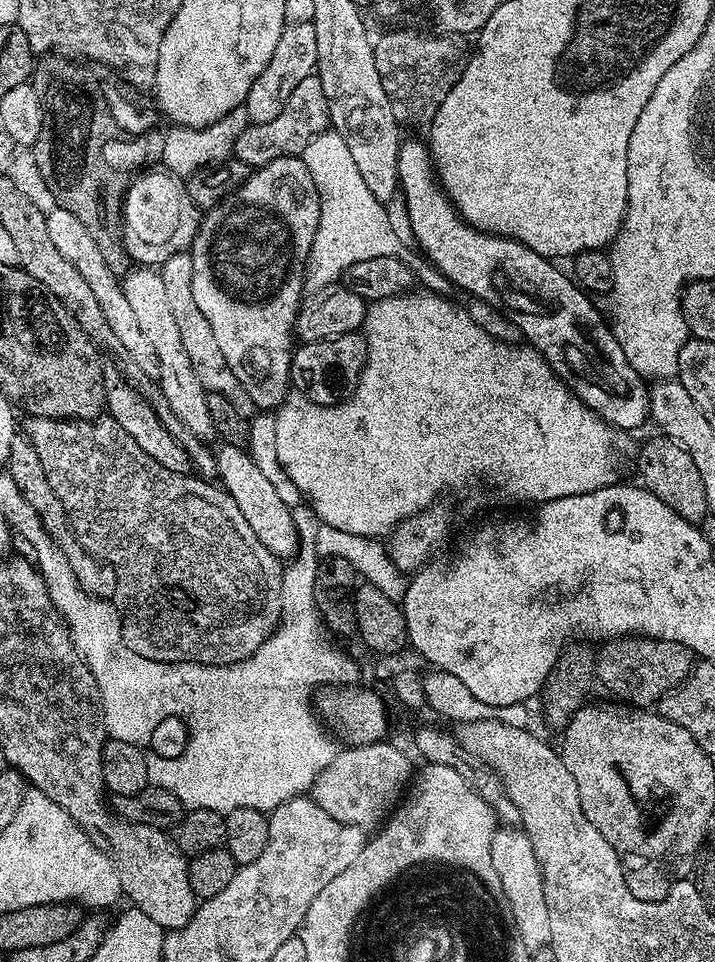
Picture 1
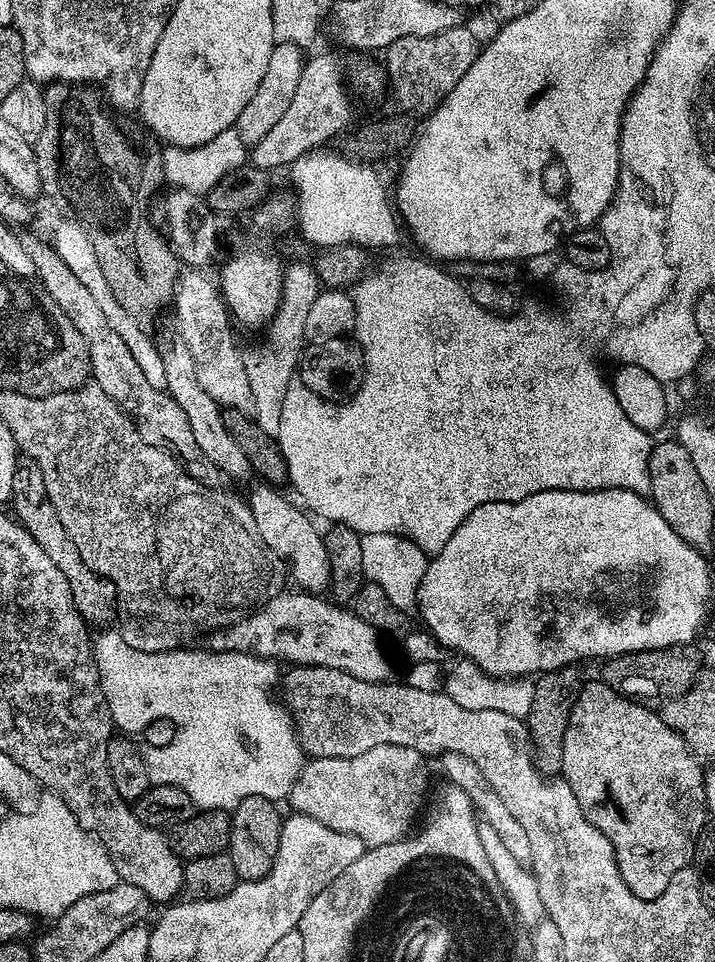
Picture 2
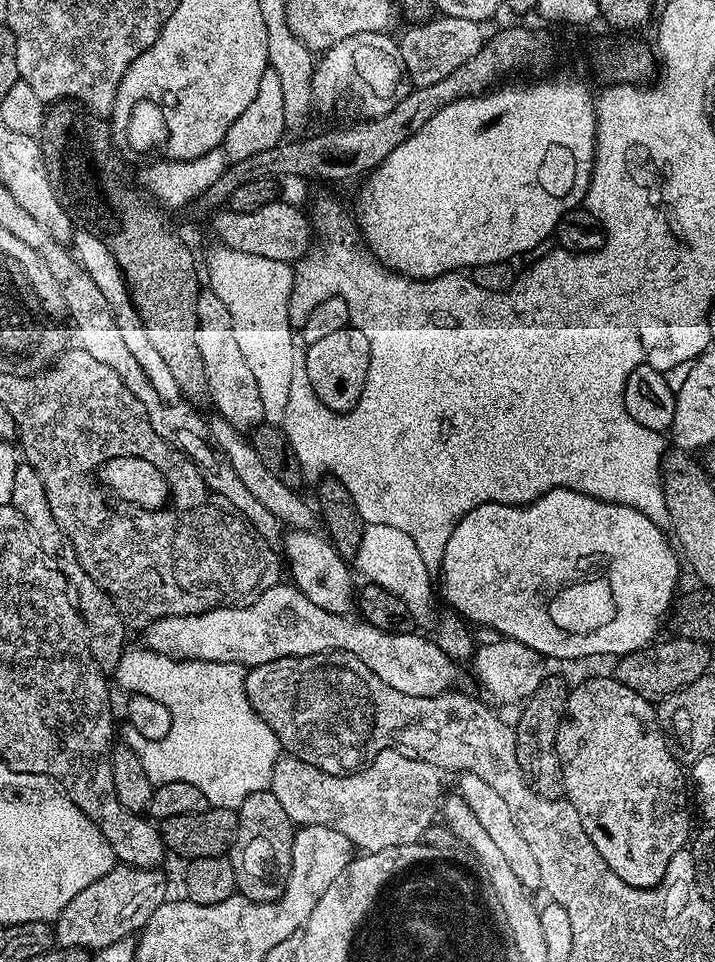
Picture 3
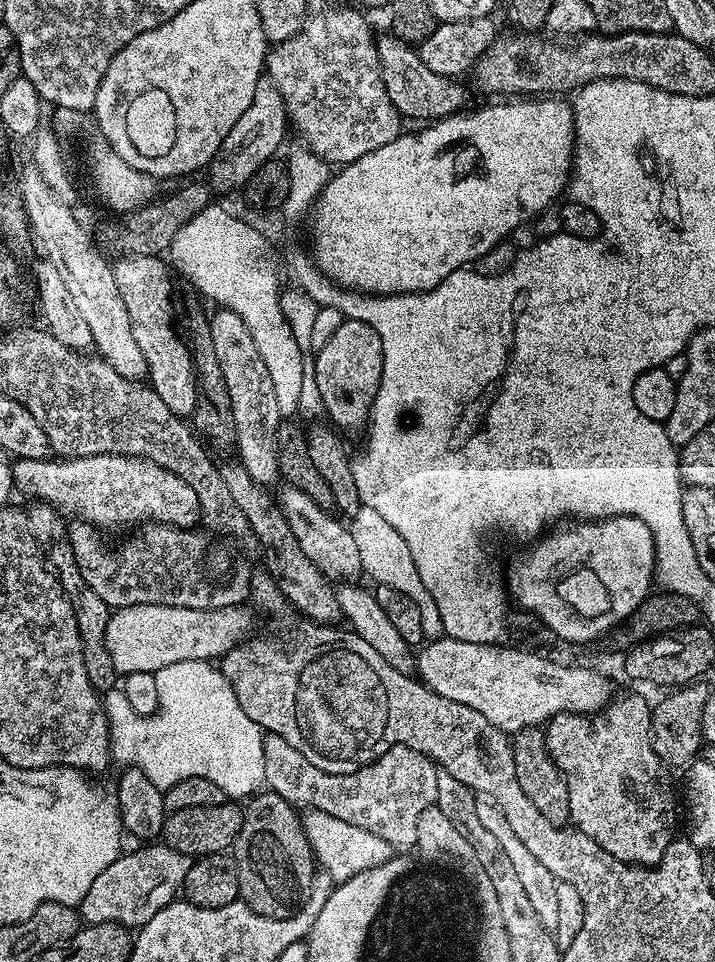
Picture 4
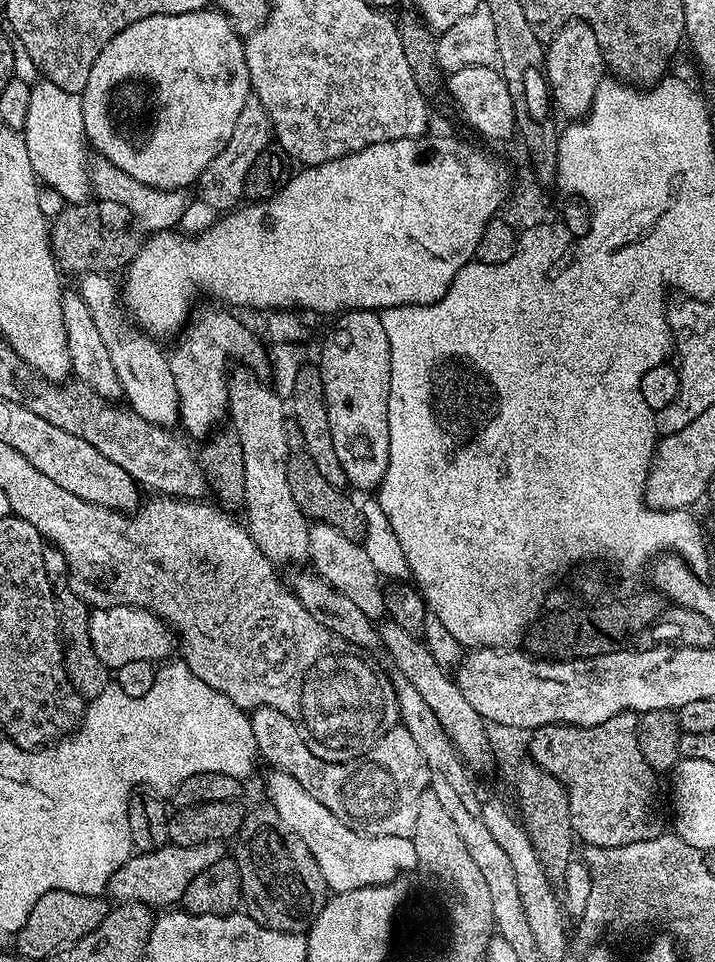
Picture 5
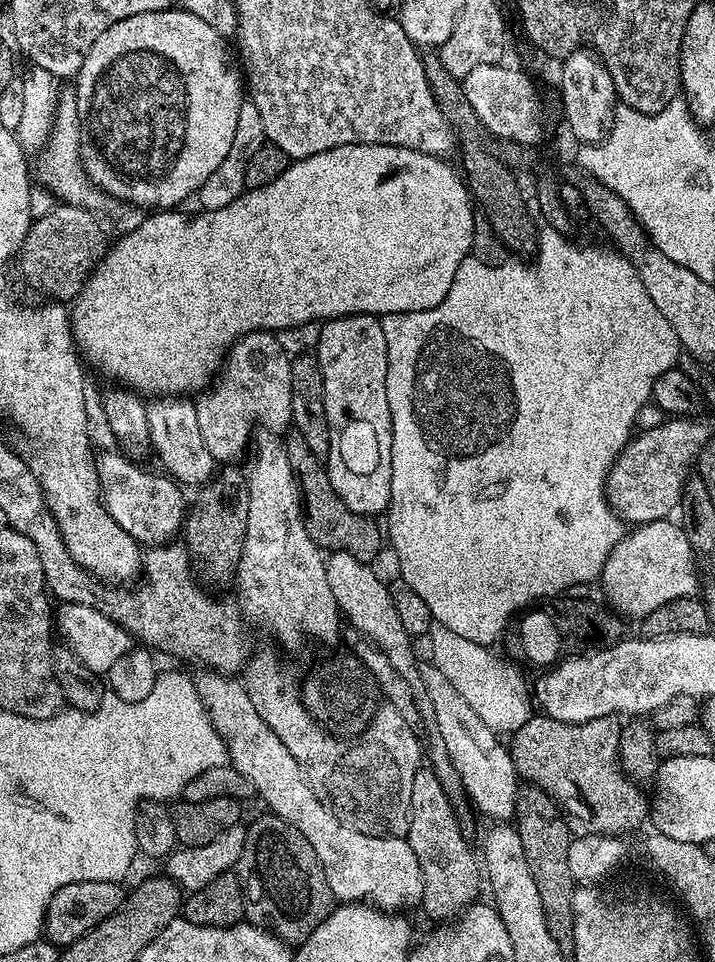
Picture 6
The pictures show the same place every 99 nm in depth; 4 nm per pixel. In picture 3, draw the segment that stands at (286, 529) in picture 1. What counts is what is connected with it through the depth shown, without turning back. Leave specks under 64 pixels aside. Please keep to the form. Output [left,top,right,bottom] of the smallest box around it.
[283,530,354,616]

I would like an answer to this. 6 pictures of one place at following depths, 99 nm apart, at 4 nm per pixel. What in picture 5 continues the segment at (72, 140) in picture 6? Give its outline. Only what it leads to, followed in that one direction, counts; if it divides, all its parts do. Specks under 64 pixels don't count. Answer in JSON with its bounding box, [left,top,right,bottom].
[90,158,194,234]

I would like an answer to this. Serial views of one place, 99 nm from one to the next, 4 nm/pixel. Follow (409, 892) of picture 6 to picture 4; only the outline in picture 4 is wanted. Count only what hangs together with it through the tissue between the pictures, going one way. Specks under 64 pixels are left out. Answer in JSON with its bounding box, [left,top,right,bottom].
[302,808,394,881]

